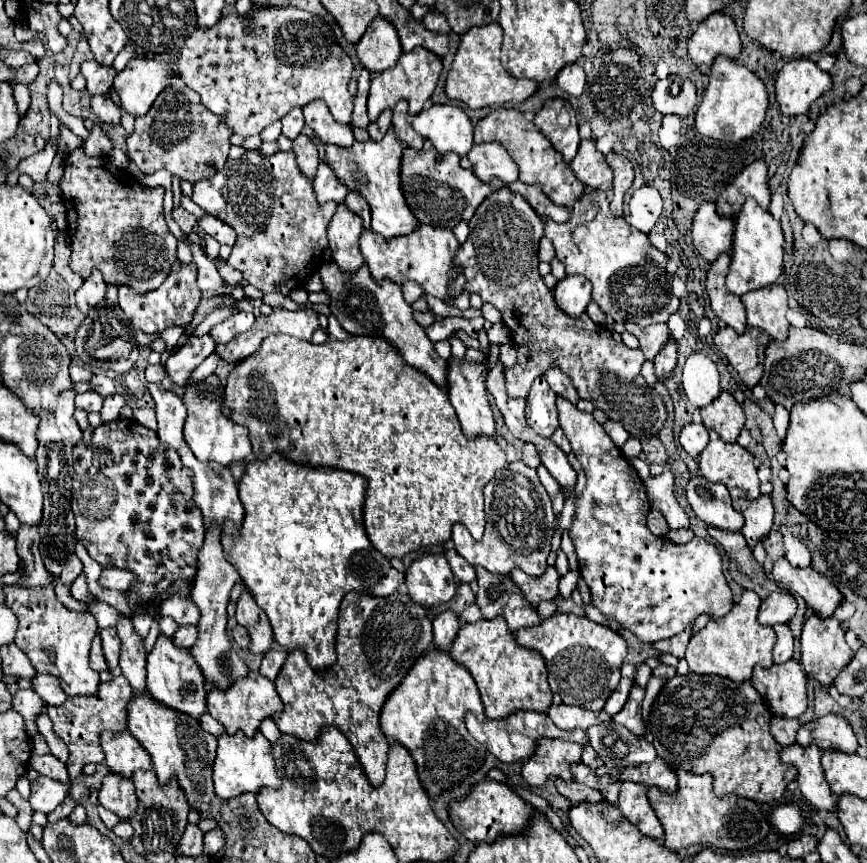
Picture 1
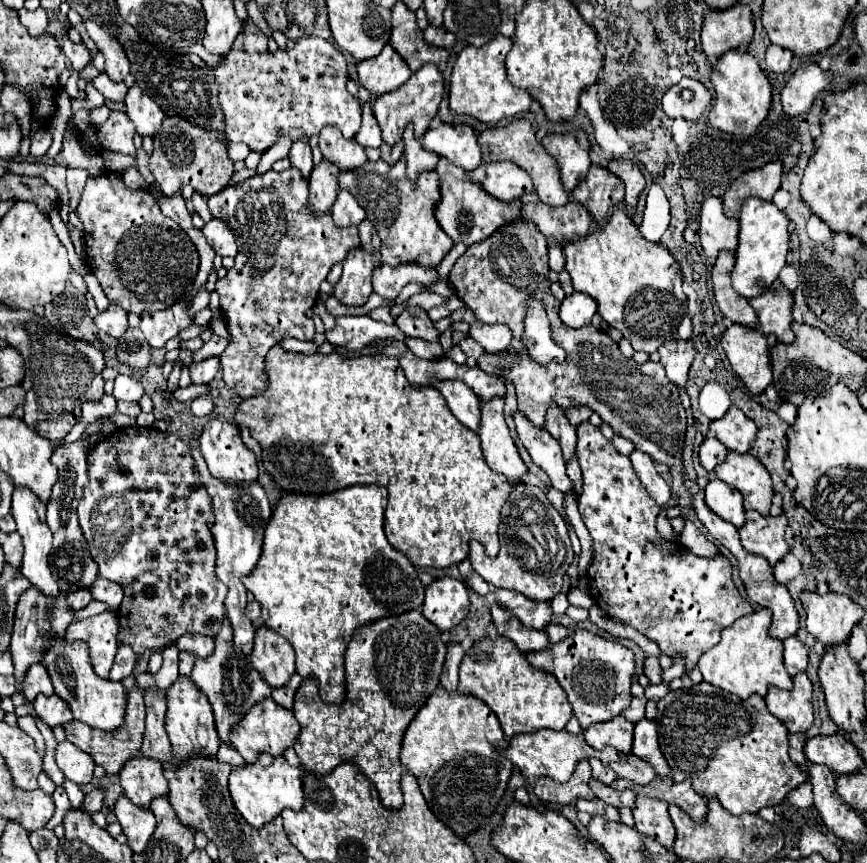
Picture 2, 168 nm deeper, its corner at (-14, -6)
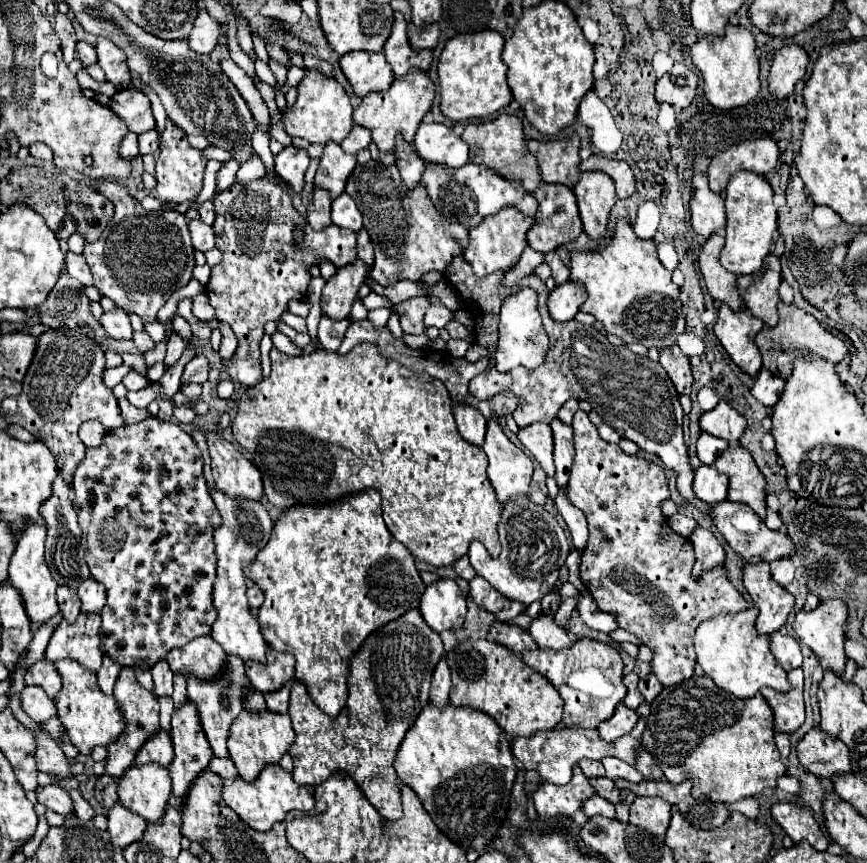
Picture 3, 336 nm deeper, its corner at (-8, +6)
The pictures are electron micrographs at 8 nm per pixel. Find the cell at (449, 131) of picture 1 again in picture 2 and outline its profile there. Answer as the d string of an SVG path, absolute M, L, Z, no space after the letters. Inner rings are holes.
M440 124L438 128L430 128L422 138L422 146L464 170L474 170L482 162L476 134L464 124Z

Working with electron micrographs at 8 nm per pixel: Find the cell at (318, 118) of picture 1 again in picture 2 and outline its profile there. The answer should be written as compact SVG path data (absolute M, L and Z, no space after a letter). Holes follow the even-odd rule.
M326 126L320 132L320 152L324 160L332 162L340 172L356 170L366 162L366 152L362 146L356 146L356 140L346 140L340 130Z

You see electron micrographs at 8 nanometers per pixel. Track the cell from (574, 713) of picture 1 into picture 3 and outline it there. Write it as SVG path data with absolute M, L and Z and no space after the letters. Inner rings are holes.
M618 704L612 718L602 722L602 726L598 726L596 730L604 742L612 742L612 740L628 734L636 726L636 720L638 720L636 710L630 710L624 704Z

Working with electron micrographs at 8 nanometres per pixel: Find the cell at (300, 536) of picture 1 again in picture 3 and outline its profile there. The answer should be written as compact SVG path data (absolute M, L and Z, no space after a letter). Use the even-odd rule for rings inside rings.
M372 488L342 496L342 500L332 500L328 504L282 510L274 522L270 542L258 552L258 558L246 566L246 578L264 592L264 602L258 610L264 640L274 650L294 654L298 680L306 684L310 698L330 716L338 716L348 698L348 658L370 632L402 616L410 608L418 608L426 588L412 554L388 532L382 520L380 492Z

